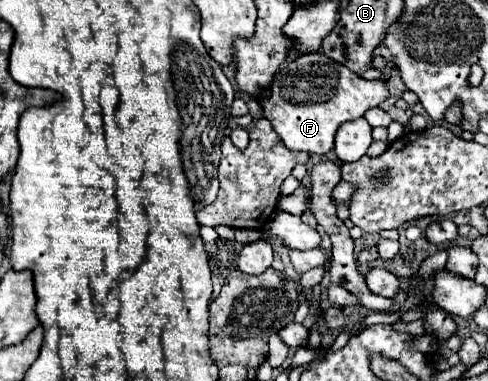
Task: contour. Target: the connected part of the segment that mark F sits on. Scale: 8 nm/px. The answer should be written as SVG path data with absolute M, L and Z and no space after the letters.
M303 53L281 65L271 83L271 97L263 105L263 117L271 121L287 149L329 153L339 125L363 117L365 111L379 107L387 95L389 91L383 81L361 79L323 53Z

